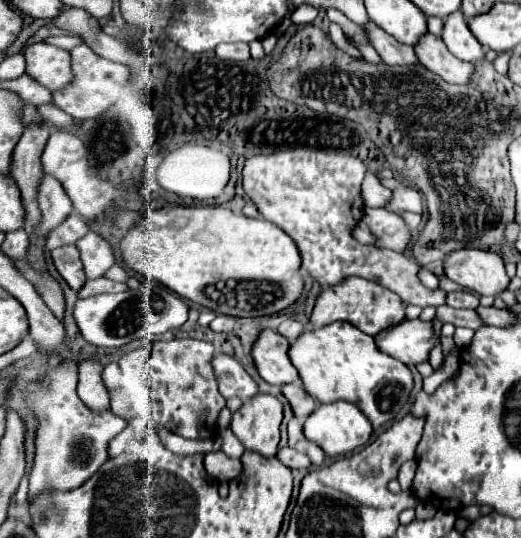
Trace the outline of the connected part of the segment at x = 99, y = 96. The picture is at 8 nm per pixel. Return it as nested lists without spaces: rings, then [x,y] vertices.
[[[80,44],[74,50],[70,50],[70,56],[72,56],[74,82],[64,90],[54,92],[54,104],[76,120],[98,118],[118,98],[118,88],[128,86],[130,70],[124,64],[116,64],[106,58],[100,58],[86,44]]]

